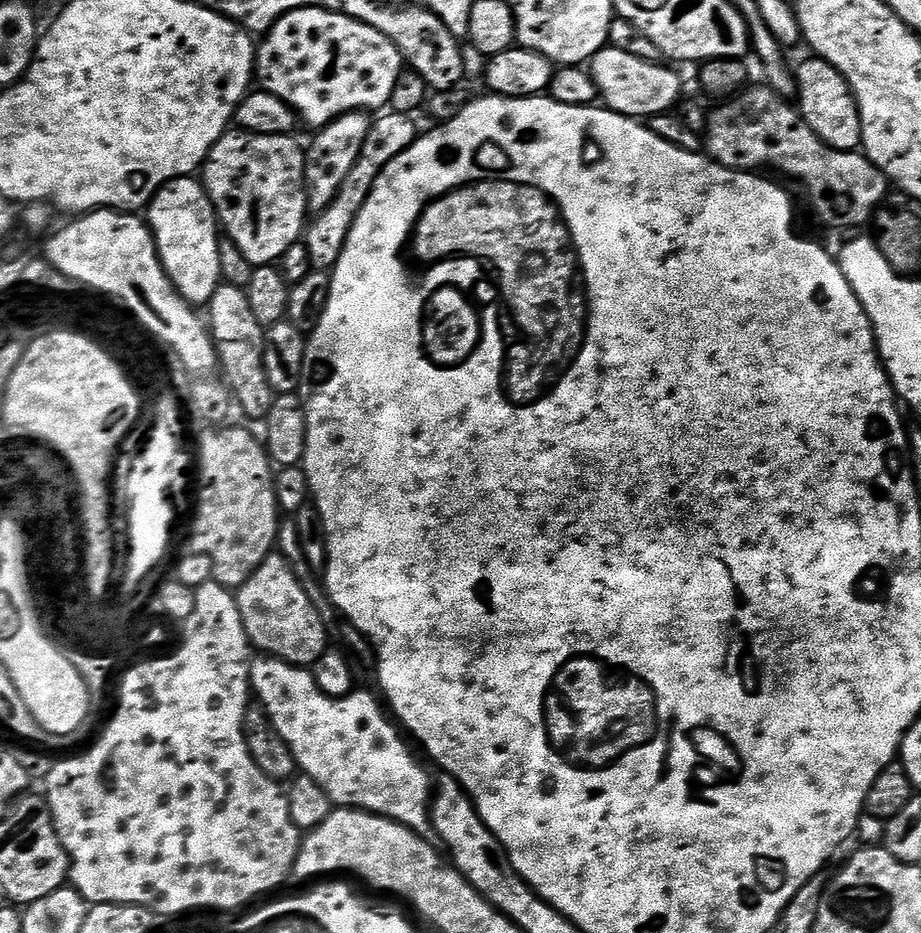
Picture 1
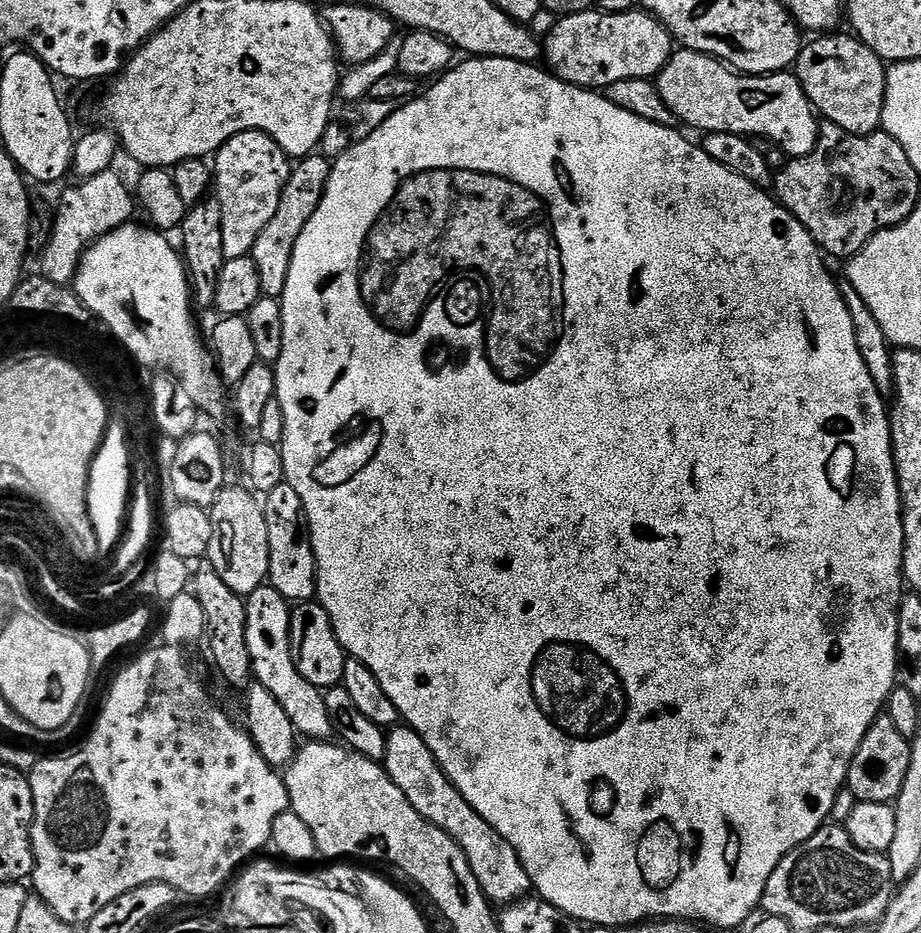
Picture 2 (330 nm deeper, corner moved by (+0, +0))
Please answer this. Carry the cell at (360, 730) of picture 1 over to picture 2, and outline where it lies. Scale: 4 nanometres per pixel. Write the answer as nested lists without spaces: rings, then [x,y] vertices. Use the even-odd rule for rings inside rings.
[[[265,586],[254,590],[246,597],[246,640],[252,659],[253,677],[259,684],[266,686],[266,690],[270,690],[270,694],[274,694],[274,698],[278,698],[278,702],[282,702],[282,710],[286,710],[286,714],[290,714],[290,722],[294,722],[297,733],[301,737],[308,736],[304,738],[312,742],[331,741],[334,729],[330,722],[330,714],[326,714],[324,692],[310,686],[310,682],[306,682],[306,678],[302,678],[302,674],[298,670],[296,653],[292,643],[292,608],[289,601],[284,600],[282,594],[278,594],[278,590]]]

